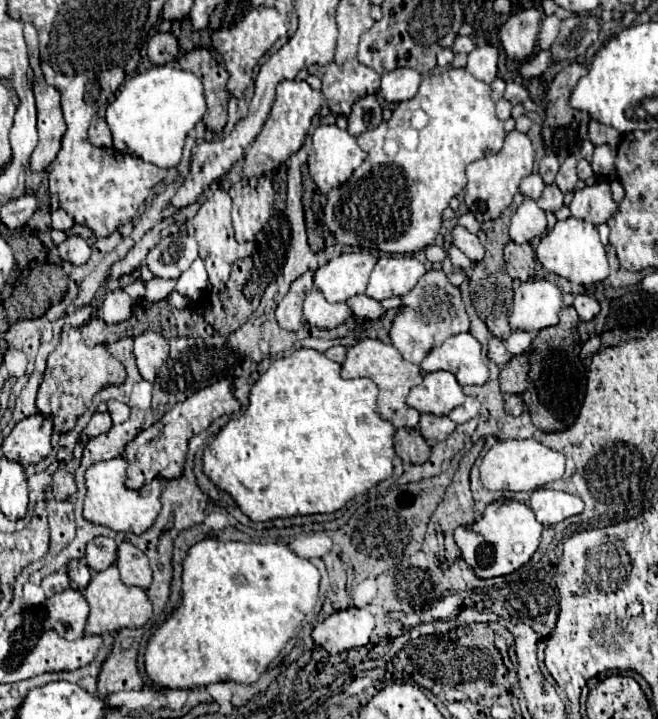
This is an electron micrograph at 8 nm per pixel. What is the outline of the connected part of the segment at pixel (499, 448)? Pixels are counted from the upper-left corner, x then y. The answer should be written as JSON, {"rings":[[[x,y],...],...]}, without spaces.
{"rings":[[[536,440],[496,442],[480,464],[480,480],[488,490],[538,490],[564,474],[564,456]]]}

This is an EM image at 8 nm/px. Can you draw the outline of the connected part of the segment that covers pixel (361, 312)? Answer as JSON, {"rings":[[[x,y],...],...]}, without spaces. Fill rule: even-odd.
{"rings":[[[364,294],[352,296],[350,300],[346,300],[346,304],[350,306],[352,314],[354,314],[358,320],[378,320],[378,318],[384,314],[384,308],[380,306],[380,302],[378,302],[378,300],[370,300],[370,298],[364,296]]]}

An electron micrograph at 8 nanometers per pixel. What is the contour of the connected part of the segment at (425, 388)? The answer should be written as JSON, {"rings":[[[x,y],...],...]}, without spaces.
{"rings":[[[432,372],[424,376],[420,386],[410,390],[406,404],[420,414],[446,416],[462,404],[462,400],[466,400],[466,396],[462,394],[462,388],[452,372]]]}

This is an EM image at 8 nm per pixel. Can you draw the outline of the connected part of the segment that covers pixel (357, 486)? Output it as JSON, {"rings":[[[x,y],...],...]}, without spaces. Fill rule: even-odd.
{"rings":[[[310,348],[296,350],[292,356],[274,360],[270,364],[270,368],[254,382],[254,386],[250,390],[250,404],[248,404],[246,412],[242,416],[238,416],[236,420],[228,422],[220,430],[220,434],[214,438],[214,442],[210,442],[204,448],[204,456],[202,456],[204,474],[214,482],[214,486],[218,486],[220,490],[228,492],[234,498],[234,502],[240,506],[240,510],[252,522],[266,522],[266,520],[274,520],[274,518],[308,516],[308,514],[332,514],[332,512],[340,510],[342,506],[346,506],[356,494],[364,494],[372,486],[376,486],[378,482],[382,482],[382,480],[392,476],[392,458],[394,458],[392,436],[394,436],[394,426],[390,422],[382,420],[376,414],[376,398],[378,398],[378,386],[372,380],[368,380],[368,378],[344,380],[340,376],[340,364],[328,360],[324,354],[320,354],[316,350],[310,350]]]}

